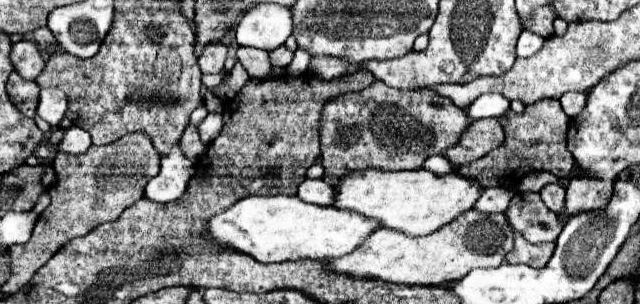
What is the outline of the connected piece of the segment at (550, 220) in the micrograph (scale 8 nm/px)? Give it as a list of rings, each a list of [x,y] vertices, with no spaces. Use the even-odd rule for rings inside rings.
[[[518,192],[506,208],[506,218],[516,232],[520,232],[530,244],[556,242],[562,232],[562,224],[554,212],[550,212],[540,194]]]

